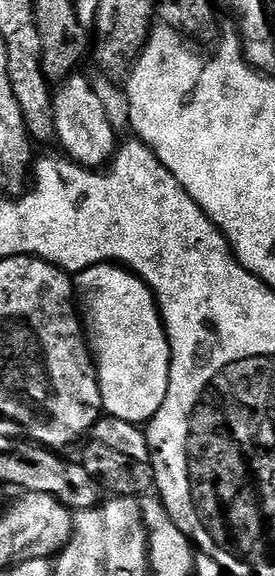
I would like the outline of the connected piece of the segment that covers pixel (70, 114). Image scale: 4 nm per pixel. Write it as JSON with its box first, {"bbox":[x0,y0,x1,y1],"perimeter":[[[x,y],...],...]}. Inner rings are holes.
{"bbox":[52,74,118,170],"perimeter":[[[73,74],[59,81],[58,87],[52,93],[56,140],[64,147],[62,152],[67,159],[82,165],[83,168],[100,170],[115,156],[118,137],[110,128],[105,107],[94,92],[91,79],[80,75]]]}

